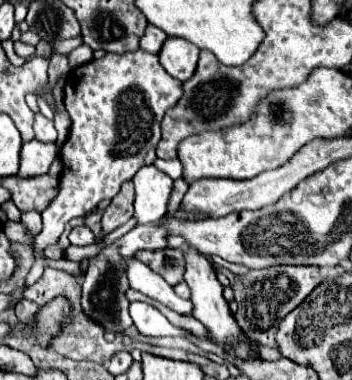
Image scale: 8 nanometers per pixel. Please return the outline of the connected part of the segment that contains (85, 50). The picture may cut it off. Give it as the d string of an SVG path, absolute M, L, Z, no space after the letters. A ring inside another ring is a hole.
M80 45L80 47L77 47L73 51L71 51L68 55L68 62L70 69L75 69L76 67L90 62L93 60L93 53L94 51L90 49L87 45Z

